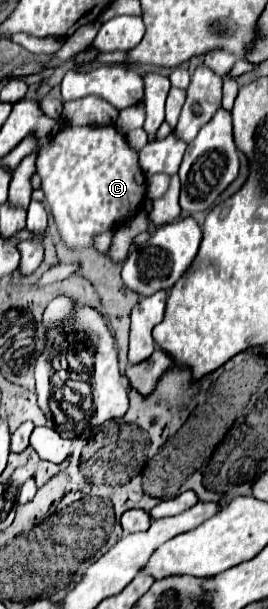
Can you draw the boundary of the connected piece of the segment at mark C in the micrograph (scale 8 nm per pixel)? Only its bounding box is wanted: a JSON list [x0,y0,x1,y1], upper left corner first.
[36,126,146,248]

